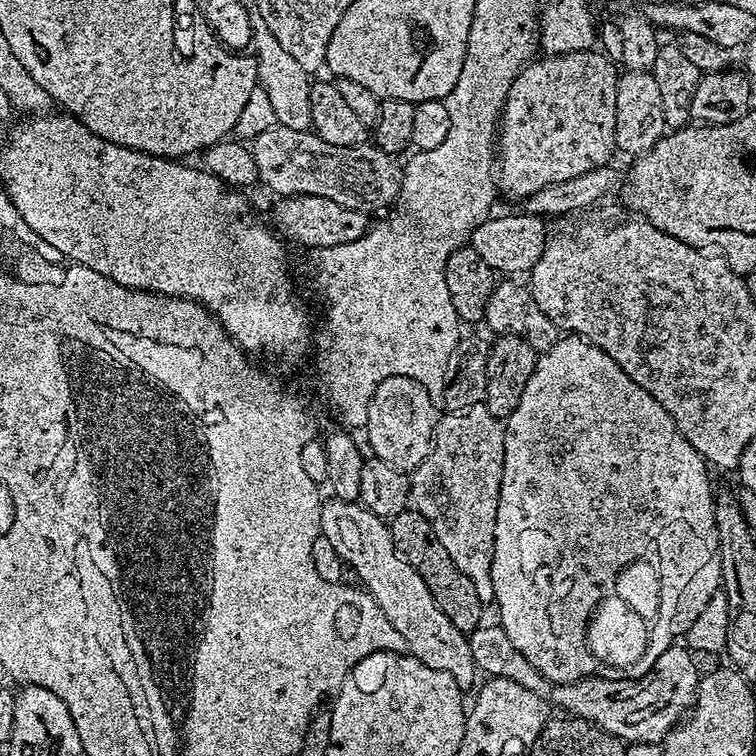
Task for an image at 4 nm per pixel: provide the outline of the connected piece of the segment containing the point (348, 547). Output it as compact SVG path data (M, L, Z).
M336 508L336 517L338 518L336 520L334 550L340 548L339 555L344 552L342 559L348 556L347 560L344 561L345 565L352 560L348 566L351 575L353 573L361 580L357 581L376 599L378 606L386 614L386 618L390 618L390 622L398 630L398 634L402 634L402 642L406 642L409 656L424 663L430 670L448 674L459 688L468 690L468 687L475 682L476 676L478 676L475 660L471 656L469 637L446 618L446 614L440 609L438 602L434 602L434 594L430 594L426 582L422 582L422 578L414 570L414 566L410 566L410 562L406 562L398 554L392 541L391 527L372 512L369 516L344 516L344 508Z

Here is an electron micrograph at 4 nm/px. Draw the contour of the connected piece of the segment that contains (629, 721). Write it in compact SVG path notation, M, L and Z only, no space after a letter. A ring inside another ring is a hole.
M670 647L655 658L647 669L648 680L640 680L640 684L608 684L608 728L612 732L624 732L632 740L652 740L672 720L672 708L664 708L664 704L684 704L688 692L696 692L698 671L687 647Z

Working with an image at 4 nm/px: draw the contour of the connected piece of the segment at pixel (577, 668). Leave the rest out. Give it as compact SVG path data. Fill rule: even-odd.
M575 334L561 335L561 340L556 340L552 345L550 343L542 351L539 359L539 367L537 372L528 382L528 388L526 392L523 392L516 400L516 404L513 406L512 413L516 415L514 418L514 428L512 428L512 436L510 438L504 438L504 453L502 454L502 482L500 483L500 493L498 494L498 506L496 510L496 517L494 518L494 544L492 550L492 561L490 562L490 582L494 586L494 609L500 615L498 624L501 628L504 628L507 638L510 638L510 642L513 643L514 650L518 650L518 654L522 654L522 658L526 658L526 662L530 662L530 666L534 666L534 670L538 670L538 674L544 677L545 681L549 685L563 685L574 684L577 680L583 680L586 676L586 669L588 662L590 663L590 655L585 645L585 629L587 628L589 621L593 616L593 611L599 607L601 600L596 596L596 576L590 578L590 572L598 572L596 566L598 566L598 550L634 550L634 546L626 546L626 544L646 544L650 548L636 548L636 550L668 550L668 548L674 548L674 550L680 550L680 556L686 556L686 570L688 572L694 572L694 580L692 580L692 588L698 588L698 598L694 594L688 594L686 598L686 608L688 608L688 618L697 618L702 614L707 604L717 593L721 591L720 579L726 576L720 562L720 550L719 550L719 534L716 529L715 522L715 503L714 503L714 487L708 481L708 471L710 471L709 465L706 463L703 456L698 454L698 450L694 450L694 446L690 446L690 442L682 434L682 430L678 430L676 420L673 416L665 410L665 408L659 404L654 398L650 398L650 394L646 394L646 390L642 390L642 386L638 386L638 382L634 382L634 378L630 378L630 374L626 374L626 370L622 370L622 366L618 366L618 362L614 362L614 358L610 358L610 354L606 354L598 346L594 346L590 341L584 339L583 336L577 336ZM620 538L628 540L624 542L624 546L620 544Z

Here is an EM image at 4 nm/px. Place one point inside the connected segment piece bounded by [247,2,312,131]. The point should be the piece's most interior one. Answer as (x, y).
(287, 85)

